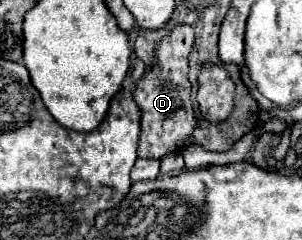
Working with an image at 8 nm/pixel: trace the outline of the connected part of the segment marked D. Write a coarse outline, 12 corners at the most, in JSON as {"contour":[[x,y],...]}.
{"contour":[[177,26],[133,92],[139,158],[179,152],[193,128],[189,52]]}

